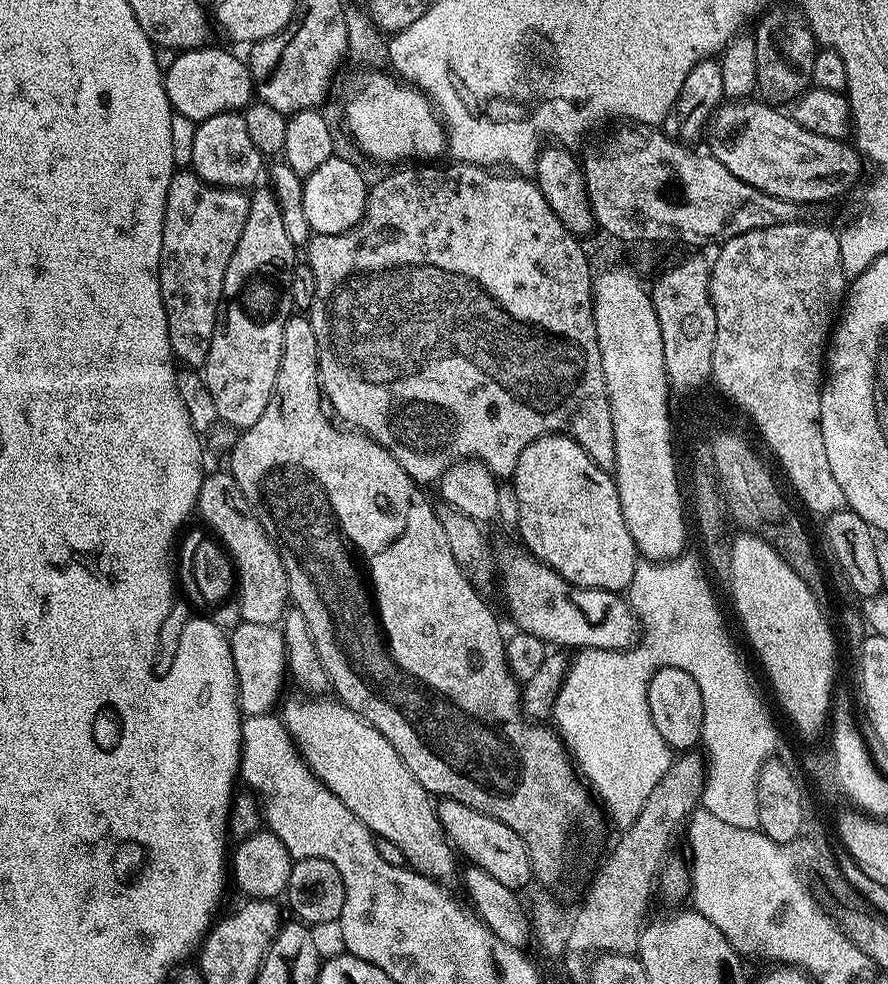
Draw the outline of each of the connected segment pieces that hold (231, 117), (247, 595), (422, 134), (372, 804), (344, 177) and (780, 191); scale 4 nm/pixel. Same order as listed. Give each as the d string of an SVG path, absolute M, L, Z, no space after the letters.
M239 111L223 112L196 124L194 154L190 168L207 184L213 184L219 188L248 190L257 183L255 180L262 176L266 168L266 160L261 156L258 146L254 146L254 141L246 130L243 115Z
M209 471L205 475L196 499L196 512L217 532L215 535L219 543L235 565L234 600L241 610L243 622L279 625L290 607L282 558L272 545L271 538L264 533L259 520L251 511L241 507L244 495L242 490L238 490L238 482L232 477L231 471L223 471Z
M360 70L348 84L348 93L344 96L344 124L351 143L360 147L362 155L384 164L407 161L404 160L407 156L413 156L416 162L432 162L435 156L443 157L446 152L444 121L432 101L419 88L385 72Z
M304 698L308 700L288 700L282 704L282 719L290 738L296 743L296 749L300 757L310 766L310 770L319 780L328 787L330 794L346 806L346 810L353 812L361 822L367 826L373 836L394 842L398 850L402 850L407 865L413 872L421 872L423 876L429 876L431 880L448 882L448 879L456 872L456 858L458 852L444 832L442 822L436 813L436 804L433 797L406 770L406 762L398 758L398 750L370 726L354 710L340 703L335 698Z
M334 154L314 170L314 174L303 177L302 210L306 210L306 222L315 235L342 234L353 228L364 217L368 201L369 185L364 176L343 155Z
M759 98L721 103L706 125L707 136L707 151L718 158L718 162L722 162L722 166L726 166L726 170L730 170L734 178L742 178L742 182L786 202L805 206L820 204L823 200L832 200L835 196L842 195L843 192L851 193L861 179L862 157L853 145L851 148L844 140L810 134L810 130L802 130L802 126L798 126L798 122L794 122L787 111Z

